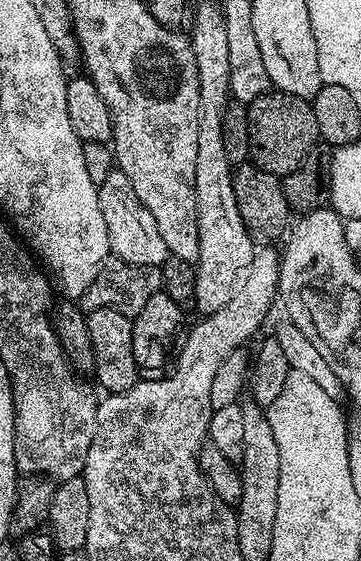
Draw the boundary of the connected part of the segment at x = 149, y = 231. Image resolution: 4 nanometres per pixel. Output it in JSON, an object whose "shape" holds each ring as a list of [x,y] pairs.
{"shape":[[[113,169],[106,177],[106,181],[98,187],[98,201],[102,205],[102,217],[106,217],[111,254],[130,265],[163,268],[170,257],[166,249],[166,241],[162,241],[162,233],[158,233],[158,225],[154,225],[154,216],[151,215],[150,209],[146,209],[146,205],[138,201],[138,193],[134,193],[126,173]]]}

